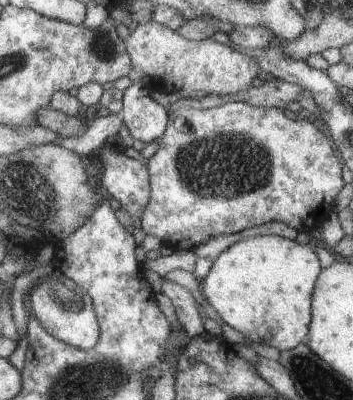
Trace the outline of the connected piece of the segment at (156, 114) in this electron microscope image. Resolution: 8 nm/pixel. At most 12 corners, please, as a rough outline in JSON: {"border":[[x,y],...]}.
{"border":[[137,82],[120,116],[137,142],[157,141],[167,109]]}

